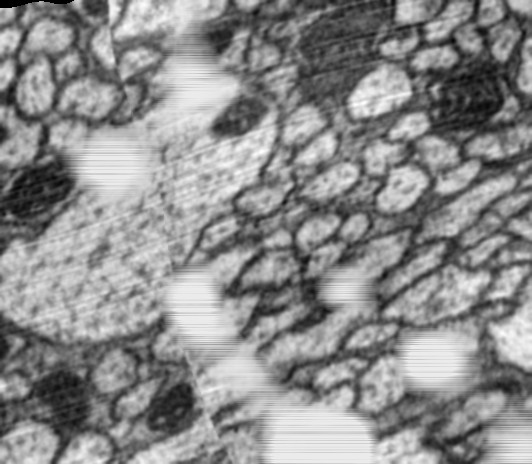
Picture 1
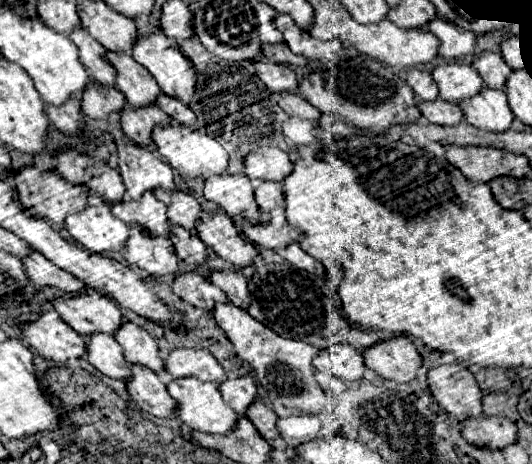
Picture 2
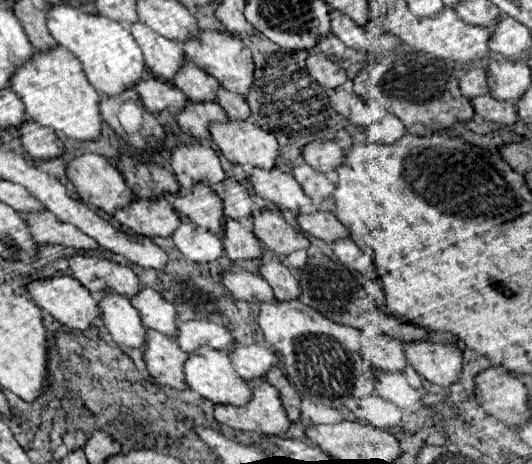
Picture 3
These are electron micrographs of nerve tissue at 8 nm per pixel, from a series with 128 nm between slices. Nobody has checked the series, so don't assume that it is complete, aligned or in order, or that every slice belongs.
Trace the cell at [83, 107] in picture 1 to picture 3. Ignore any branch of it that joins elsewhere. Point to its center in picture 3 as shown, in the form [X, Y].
[507, 81]

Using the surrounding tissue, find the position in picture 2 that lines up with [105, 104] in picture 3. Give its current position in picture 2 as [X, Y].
[65, 128]

